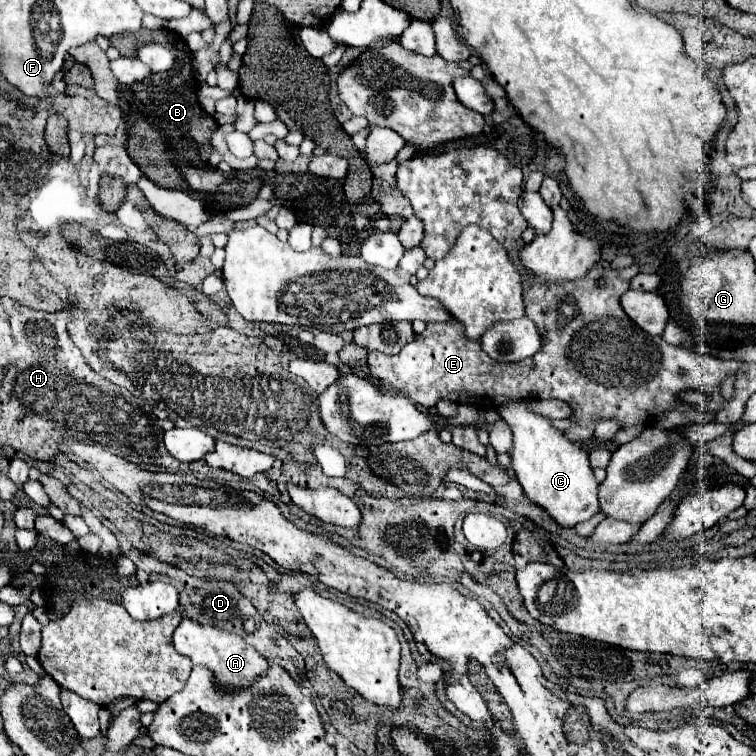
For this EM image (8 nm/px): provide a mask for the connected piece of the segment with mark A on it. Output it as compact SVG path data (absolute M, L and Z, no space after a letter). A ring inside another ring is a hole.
M184 618L180 626L174 630L174 648L180 654L188 656L192 664L202 664L210 668L216 674L216 680L226 688L244 688L246 684L252 684L256 676L264 674L268 668L268 660L260 656L260 652L254 646L246 644L242 636L234 632L226 632L222 628L198 624L190 618Z

